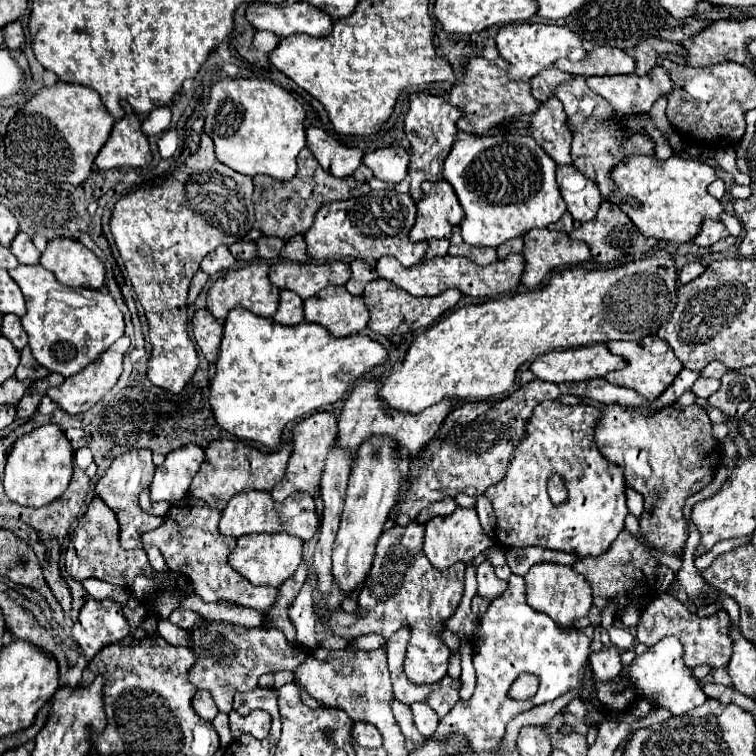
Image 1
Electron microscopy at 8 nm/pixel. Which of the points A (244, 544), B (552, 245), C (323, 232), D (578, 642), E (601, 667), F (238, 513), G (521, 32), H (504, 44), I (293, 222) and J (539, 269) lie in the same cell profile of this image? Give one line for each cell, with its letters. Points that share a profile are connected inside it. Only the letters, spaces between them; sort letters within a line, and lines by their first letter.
A
B J
C
D
E
F
G H
I

